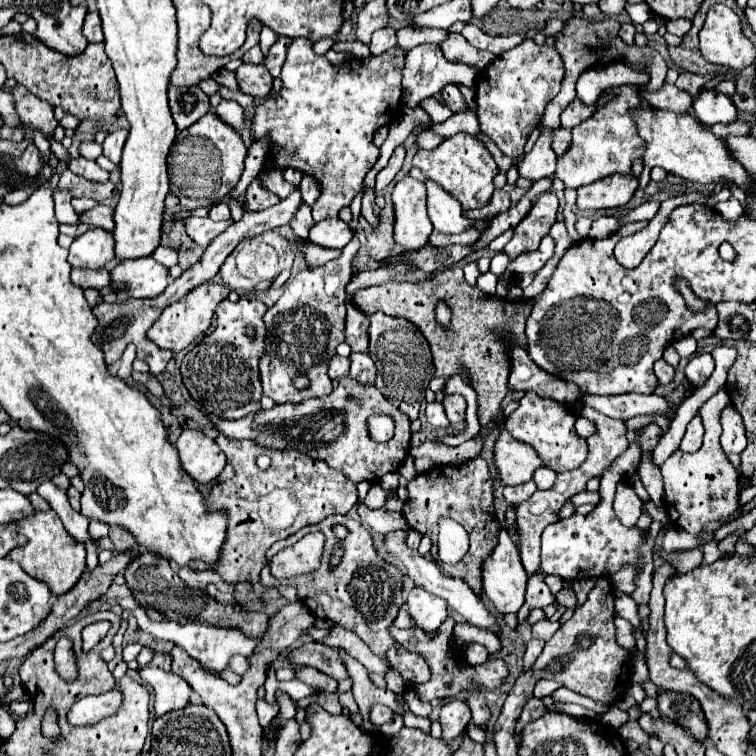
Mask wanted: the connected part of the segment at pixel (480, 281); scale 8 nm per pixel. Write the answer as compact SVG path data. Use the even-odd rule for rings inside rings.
M489 271L489 273L481 273L477 277L477 287L481 291L485 291L487 295L495 295L495 287L497 287L497 277Z

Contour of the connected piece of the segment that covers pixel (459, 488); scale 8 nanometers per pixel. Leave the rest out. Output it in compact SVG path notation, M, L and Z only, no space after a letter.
M477 457L461 467L455 465L437 465L429 473L423 473L407 483L409 499L405 501L403 515L411 529L417 533L437 531L437 521L441 517L449 517L463 525L469 533L469 551L463 557L463 581L473 589L473 593L481 595L481 565L497 547L499 521L493 509L493 477L489 465L483 457Z

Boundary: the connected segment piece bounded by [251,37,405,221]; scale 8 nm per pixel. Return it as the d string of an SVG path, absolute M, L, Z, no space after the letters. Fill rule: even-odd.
M303 37L291 41L281 71L283 87L255 107L251 139L261 141L269 137L269 159L259 175L263 189L283 200L298 187L288 183L282 173L287 167L303 169L303 173L313 175L321 185L321 195L313 205L313 219L323 221L335 217L341 207L353 201L363 185L363 177L380 156L380 149L373 146L375 131L393 123L401 113L401 69L405 53L401 49L389 49L377 57L331 65L311 45Z

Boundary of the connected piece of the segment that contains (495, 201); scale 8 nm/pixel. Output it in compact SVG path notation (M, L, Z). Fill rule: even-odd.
M495 190L491 201L482 208L464 211L463 216L470 219L491 219L511 207L509 196L503 190Z

